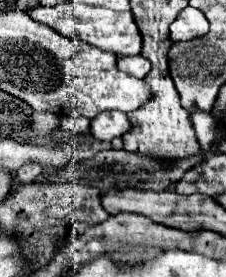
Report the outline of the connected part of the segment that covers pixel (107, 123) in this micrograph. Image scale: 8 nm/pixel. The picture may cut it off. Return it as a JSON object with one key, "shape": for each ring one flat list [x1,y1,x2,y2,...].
{"shape":[[100,112,96,118,90,120,90,132,96,140,112,140,116,136,126,134,132,128,130,120,122,112]]}

